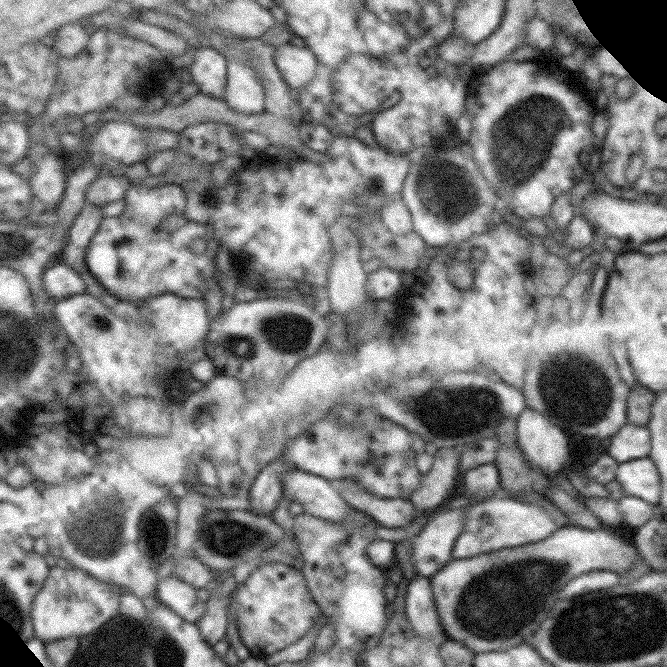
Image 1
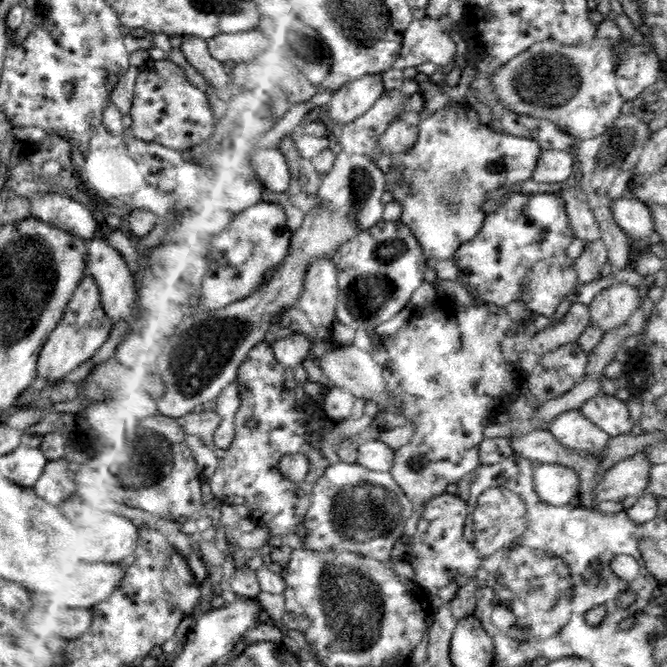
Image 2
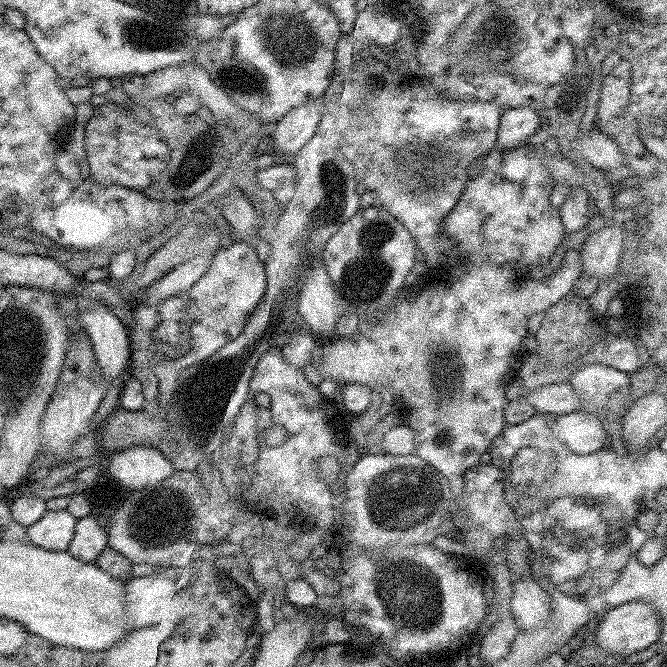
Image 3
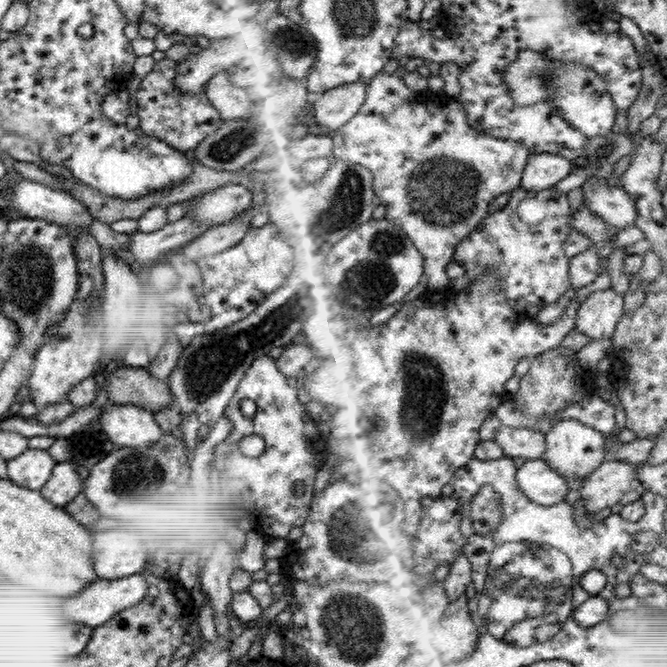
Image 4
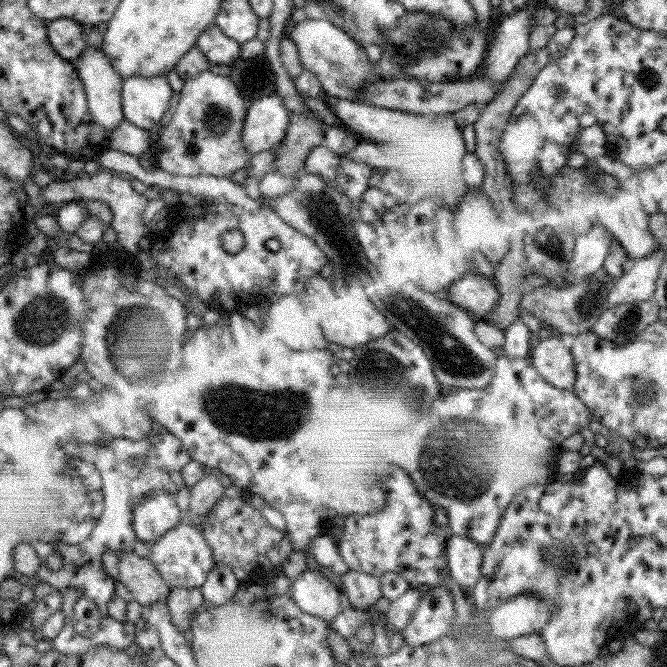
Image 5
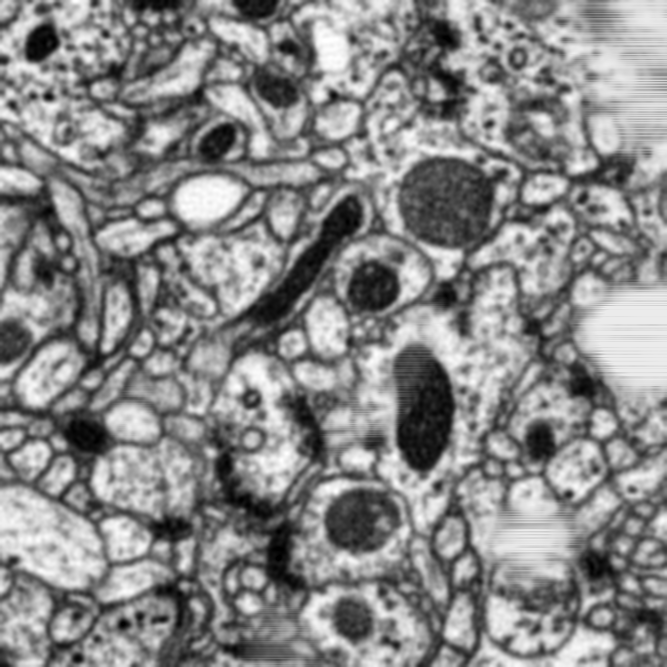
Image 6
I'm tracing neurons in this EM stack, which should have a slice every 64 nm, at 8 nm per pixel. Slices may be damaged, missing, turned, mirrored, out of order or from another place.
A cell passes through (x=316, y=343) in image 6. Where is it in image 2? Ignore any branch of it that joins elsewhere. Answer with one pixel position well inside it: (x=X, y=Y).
(x=317, y=298)

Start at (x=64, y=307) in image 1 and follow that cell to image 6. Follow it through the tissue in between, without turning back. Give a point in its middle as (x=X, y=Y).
(x=430, y=186)

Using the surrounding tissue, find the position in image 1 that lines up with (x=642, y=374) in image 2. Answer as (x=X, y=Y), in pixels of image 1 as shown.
(x=158, y=76)

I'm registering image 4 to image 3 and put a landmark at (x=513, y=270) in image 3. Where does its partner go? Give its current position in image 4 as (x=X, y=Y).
(x=512, y=310)

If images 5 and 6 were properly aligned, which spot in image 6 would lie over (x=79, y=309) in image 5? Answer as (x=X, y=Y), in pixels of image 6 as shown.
(x=335, y=582)

